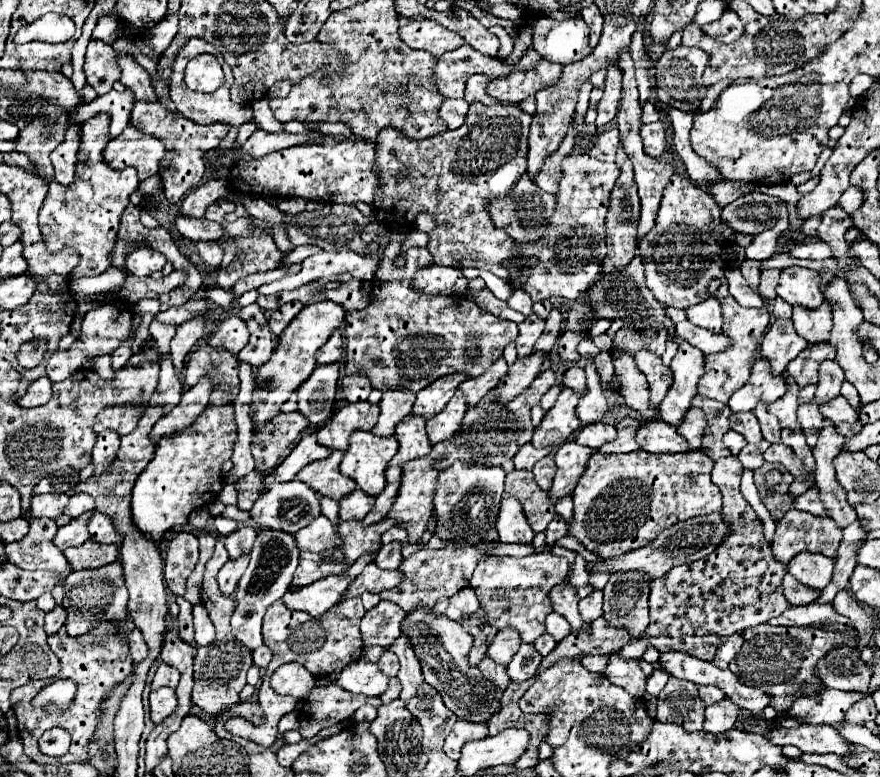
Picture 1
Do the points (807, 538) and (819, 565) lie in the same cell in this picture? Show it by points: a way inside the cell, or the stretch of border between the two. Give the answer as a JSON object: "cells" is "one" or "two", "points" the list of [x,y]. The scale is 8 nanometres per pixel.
{"cells":"two","points":[[786,566],[796,554],[805,551],[822,553],[824,556],[835,559]]}

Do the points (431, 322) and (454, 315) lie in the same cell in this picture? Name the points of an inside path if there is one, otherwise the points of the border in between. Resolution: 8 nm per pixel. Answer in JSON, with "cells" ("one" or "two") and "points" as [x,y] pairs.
{"cells":"one","points":[[443,319]]}

